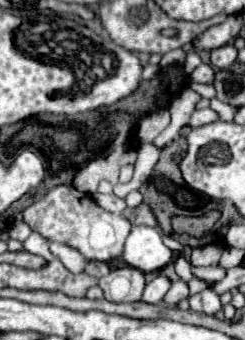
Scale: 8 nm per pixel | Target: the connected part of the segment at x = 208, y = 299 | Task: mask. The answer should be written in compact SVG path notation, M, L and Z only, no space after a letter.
M205 290L197 296L193 296L193 312L203 312L203 314L217 314L223 308L219 296L213 290Z

